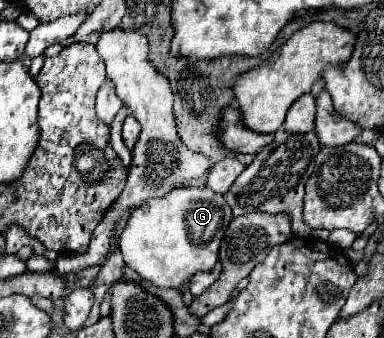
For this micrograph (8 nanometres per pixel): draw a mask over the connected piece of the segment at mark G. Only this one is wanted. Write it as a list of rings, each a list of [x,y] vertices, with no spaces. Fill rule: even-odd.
[[[181,186],[167,198],[153,198],[135,210],[119,234],[119,250],[125,264],[143,280],[157,288],[175,288],[189,304],[193,294],[187,290],[197,272],[209,272],[219,260],[219,244],[231,222],[231,208],[221,194],[209,188]]]

